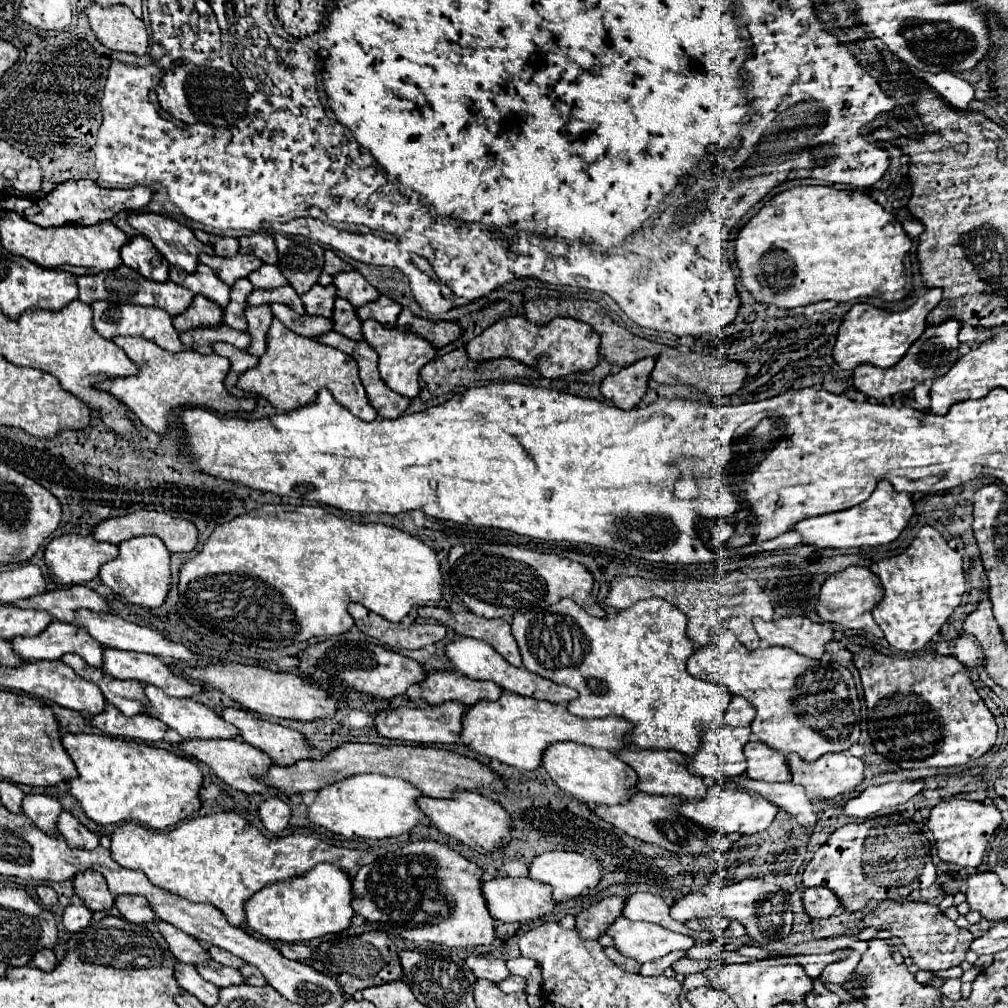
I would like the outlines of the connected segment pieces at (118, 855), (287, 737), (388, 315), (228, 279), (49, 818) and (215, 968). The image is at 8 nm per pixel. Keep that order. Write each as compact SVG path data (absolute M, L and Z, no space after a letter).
M217 812L177 824L173 830L155 832L135 822L121 824L111 836L111 854L123 868L143 870L151 884L167 888L191 902L209 902L217 906L231 926L245 922L243 904L267 884L303 876L315 864L337 864L351 874L357 868L363 850L347 850L313 836L263 836L235 812Z
M223 708L219 716L239 730L241 742L263 750L271 760L275 760L281 766L291 766L301 758L309 758L307 742L295 730L261 720L249 710Z
M379 296L375 302L357 308L357 316L361 320L373 318L373 320L381 322L387 328L393 328L395 326L399 312L401 312L401 304L395 302L395 300L391 300L391 298L387 298L387 296Z
M201 254L199 258L205 266L209 266L227 286L233 286L235 280L239 278L247 278L251 272L261 268L261 260L255 256L243 256L243 254L235 254L231 258L221 258L221 256L207 256Z
M27 794L23 798L23 812L33 820L37 828L45 830L47 834L59 834L57 818L63 808L55 798L43 794Z
M215 962L197 966L197 972L199 972L205 980L213 982L213 984L219 986L219 988L233 986L233 984L241 984L241 982L245 980L243 974L241 974L239 970L235 970L235 968L227 968L227 966L219 966L219 964L215 964Z

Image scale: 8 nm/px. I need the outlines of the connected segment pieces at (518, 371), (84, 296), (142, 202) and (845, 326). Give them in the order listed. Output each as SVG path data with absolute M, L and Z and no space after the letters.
M457 348L441 358L435 358L431 362L427 362L423 368L421 368L421 378L423 382L427 384L429 392L433 396L441 396L441 394L447 394L459 386L469 386L471 382L501 382L501 380L517 380L517 378L529 378L529 380L537 380L539 378L539 372L533 370L531 366L525 366L521 364L519 360L515 358L497 358L497 360L485 360L485 362L475 362L467 356L465 348Z
M119 266L111 272L99 272L95 276L81 276L77 278L79 284L79 300L89 304L97 302L97 300L107 300L107 302L115 302L115 304L137 304L137 306L147 306L147 308L163 308L167 310L171 316L183 314L187 310L187 306L191 306L191 300L195 298L195 294L191 294L189 290L185 290L183 286L167 280L165 284L159 282L151 282L151 280L143 280L141 274L137 274L135 270L127 268L127 266Z
M67 180L63 184L59 184L51 194L39 198L39 200L31 200L31 198L19 198L19 196L9 196L5 198L3 206L25 216L25 208L39 204L41 212L35 216L25 216L27 220L31 220L33 224L39 226L65 226L65 224L75 224L75 226L95 226L103 220L111 220L115 214L123 212L123 210L141 210L145 208L153 198L153 192L147 186L135 186L135 188L125 188L125 190L117 190L117 188L101 188L99 184L95 184L93 180Z
M923 288L923 294L917 298L917 302L901 312L889 312L867 302L853 304L837 332L837 342L833 346L835 362L843 370L853 370L859 364L875 364L881 368L897 364L905 356L909 346L927 328L927 314L939 304L941 296L943 296L941 288Z

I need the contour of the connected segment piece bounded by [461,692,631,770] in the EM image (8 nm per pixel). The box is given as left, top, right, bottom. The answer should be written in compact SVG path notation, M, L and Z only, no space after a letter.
M503 692L499 700L481 700L467 710L463 716L461 742L479 752L481 756L495 758L517 770L535 770L541 764L543 750L561 740L571 740L577 744L587 744L593 748L607 748L617 752L625 746L623 738L631 730L631 722L617 716L607 718L581 718L573 716L563 704L551 704L543 700L531 700L525 696Z

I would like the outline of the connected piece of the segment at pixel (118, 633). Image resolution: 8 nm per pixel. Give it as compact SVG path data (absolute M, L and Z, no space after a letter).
M85 608L75 610L75 624L85 628L89 632L91 638L95 638L99 644L109 646L109 648L117 648L117 650L133 650L133 652L145 652L145 654L153 654L153 656L165 656L165 658L175 658L175 660L199 660L197 654L193 654L191 650L187 650L183 644L171 642L167 640L163 634L159 634L157 630L145 628L145 626L137 626L133 622L123 620L117 614L109 614L109 612L91 612Z

